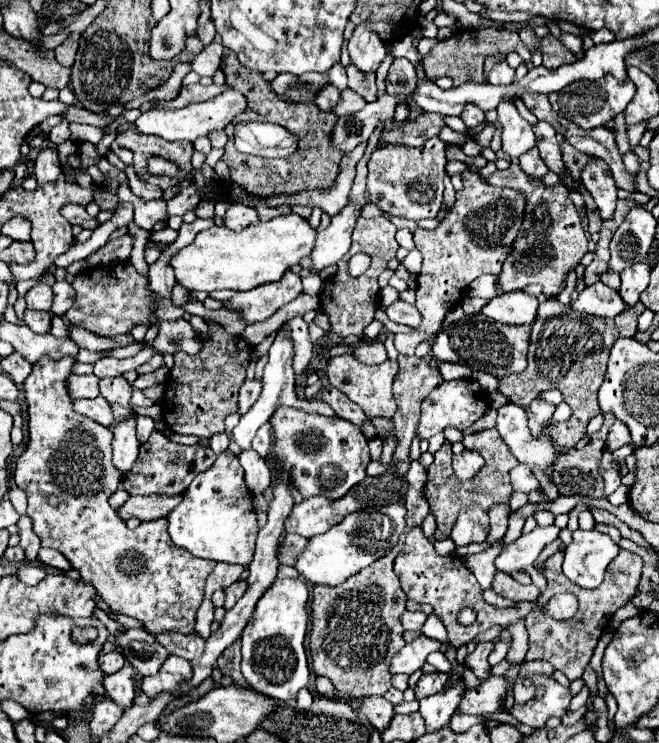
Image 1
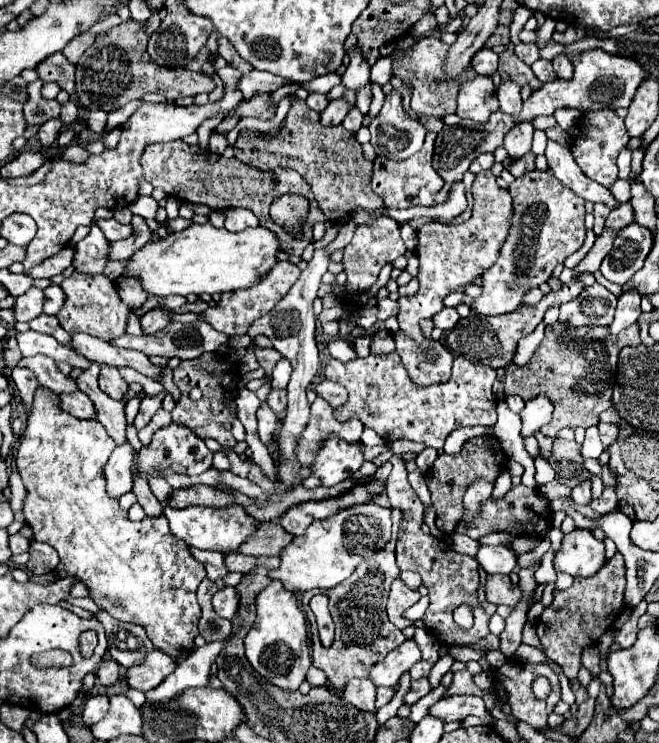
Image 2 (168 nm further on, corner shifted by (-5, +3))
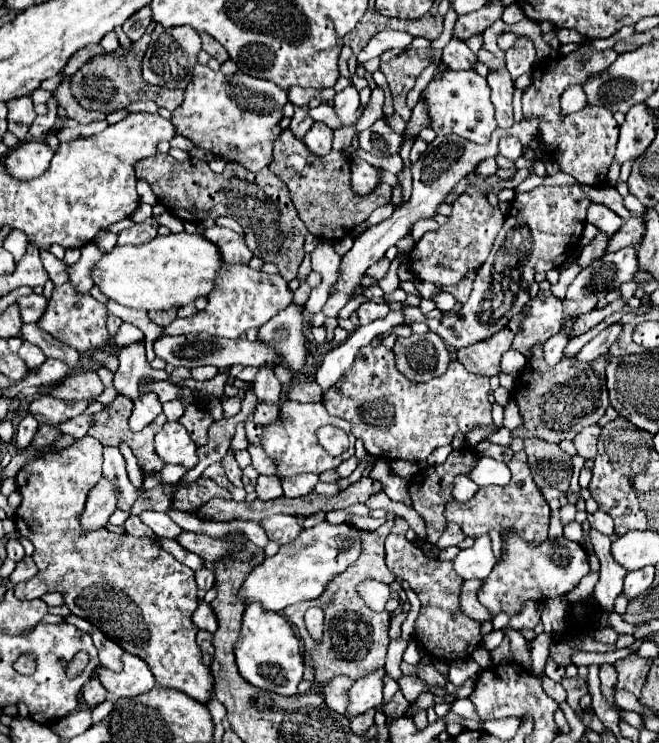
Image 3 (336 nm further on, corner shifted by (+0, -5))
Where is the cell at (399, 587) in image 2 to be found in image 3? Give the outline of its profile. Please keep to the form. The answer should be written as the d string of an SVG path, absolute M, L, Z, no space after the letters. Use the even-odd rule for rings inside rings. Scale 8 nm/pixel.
M366 579L366 581L358 583L358 595L364 599L364 603L372 611L384 611L386 601L390 599L390 589L388 589L388 585L384 585L380 581Z

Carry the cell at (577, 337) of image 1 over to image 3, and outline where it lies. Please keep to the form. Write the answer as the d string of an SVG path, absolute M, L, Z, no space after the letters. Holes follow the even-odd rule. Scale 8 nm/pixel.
M542 345L534 347L534 355L528 359L526 369L520 379L514 381L514 399L520 407L524 425L512 431L512 437L538 437L548 443L560 443L564 439L574 439L584 427L598 423L606 413L608 389L606 389L606 357L598 357L592 363L578 363L576 359L562 359L556 367L548 367L542 357Z

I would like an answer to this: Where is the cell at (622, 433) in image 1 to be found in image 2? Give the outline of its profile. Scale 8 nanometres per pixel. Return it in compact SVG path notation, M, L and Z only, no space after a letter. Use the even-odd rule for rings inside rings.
M599 423L599 435L601 435L601 441L605 447L609 447L611 443L617 441L619 437L619 425L617 423Z

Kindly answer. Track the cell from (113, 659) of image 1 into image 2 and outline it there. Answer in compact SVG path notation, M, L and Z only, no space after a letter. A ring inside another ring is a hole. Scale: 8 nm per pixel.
M105 659L101 661L99 669L97 669L97 677L103 685L113 685L121 675L121 665L117 661L111 661L111 659Z

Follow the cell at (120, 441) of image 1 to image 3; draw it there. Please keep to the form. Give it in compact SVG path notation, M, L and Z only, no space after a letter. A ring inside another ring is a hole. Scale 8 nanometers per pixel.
M100 479L100 483L90 491L88 501L84 505L80 525L82 531L96 531L102 529L116 509L116 491L108 479Z

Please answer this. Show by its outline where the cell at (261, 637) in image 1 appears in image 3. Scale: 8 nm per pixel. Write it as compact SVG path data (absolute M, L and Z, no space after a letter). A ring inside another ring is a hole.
M248 605L242 617L240 637L234 643L234 655L240 675L250 685L280 695L296 693L296 687L304 673L304 661L300 653L300 641L284 615L264 613L260 605Z

